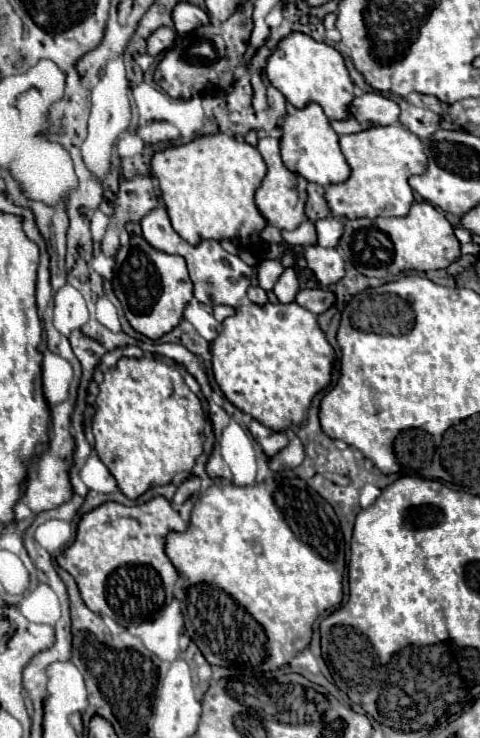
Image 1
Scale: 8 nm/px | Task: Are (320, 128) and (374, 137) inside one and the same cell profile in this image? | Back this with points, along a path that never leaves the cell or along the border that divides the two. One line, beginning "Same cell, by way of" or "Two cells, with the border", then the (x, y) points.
Two cells, with the border (324, 187), (331, 186), (331, 184), (342, 184), (351, 176), (351, 167), (341, 152), (340, 136)

